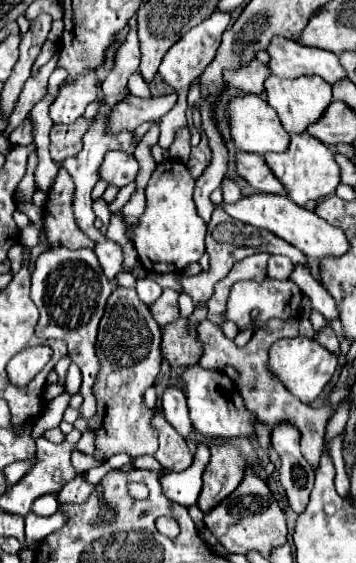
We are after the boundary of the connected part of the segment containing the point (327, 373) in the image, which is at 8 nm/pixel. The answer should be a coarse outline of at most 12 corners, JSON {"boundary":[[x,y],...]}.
{"boundary":[[303,336],[277,340],[269,368],[311,405],[337,358]]}

